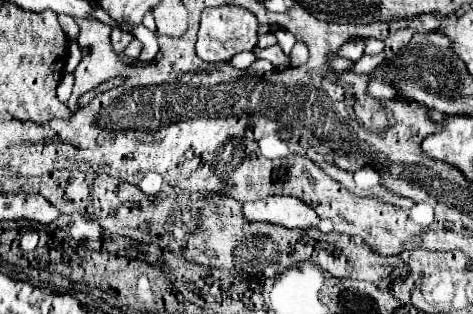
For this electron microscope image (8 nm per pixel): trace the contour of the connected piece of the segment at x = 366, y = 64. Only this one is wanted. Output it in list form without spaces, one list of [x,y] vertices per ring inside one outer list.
[[[382,51],[379,55],[363,55],[359,61],[354,63],[354,66],[349,72],[356,74],[368,74],[374,70],[378,65],[384,62],[386,54]]]

